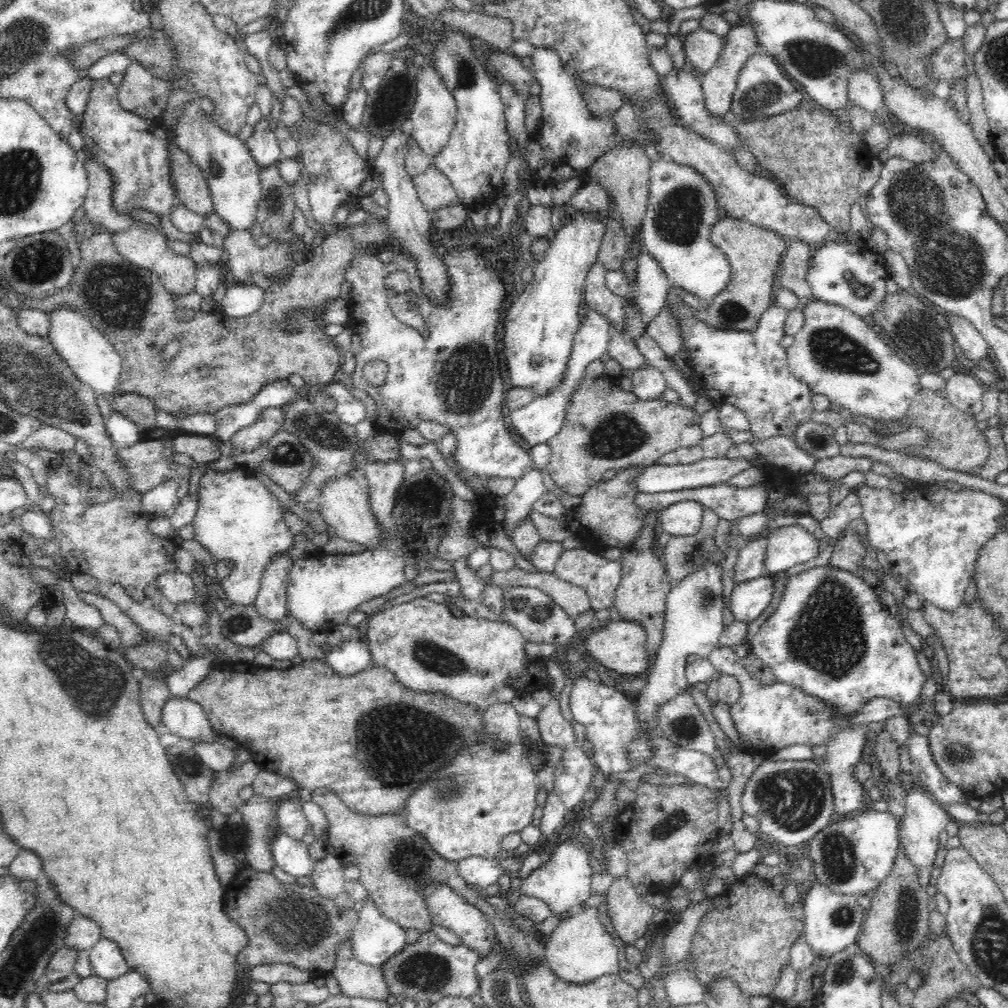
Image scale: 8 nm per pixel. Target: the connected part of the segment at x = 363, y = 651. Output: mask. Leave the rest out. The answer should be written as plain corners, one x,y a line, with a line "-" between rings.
363,637
325,648
327,663
340,676
350,676
373,666
367,642

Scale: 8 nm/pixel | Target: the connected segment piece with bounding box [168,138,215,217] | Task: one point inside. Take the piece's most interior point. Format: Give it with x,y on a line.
189,183

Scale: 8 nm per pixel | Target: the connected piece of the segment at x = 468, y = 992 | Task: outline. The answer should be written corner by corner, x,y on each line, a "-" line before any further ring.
428,930
420,933
413,944
406,943
399,953
391,956
379,967
383,969
384,980
387,981
392,998
402,994
406,1002
414,1000
416,1004
421,1002
436,1004
444,996
462,996
470,999
478,994
480,980
476,975
476,964
479,960
479,953
465,944
452,946

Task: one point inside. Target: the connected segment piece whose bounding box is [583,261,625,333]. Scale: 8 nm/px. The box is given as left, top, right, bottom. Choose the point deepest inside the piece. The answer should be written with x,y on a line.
597,297

